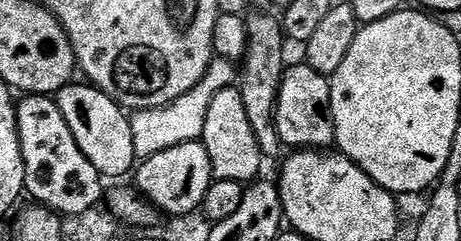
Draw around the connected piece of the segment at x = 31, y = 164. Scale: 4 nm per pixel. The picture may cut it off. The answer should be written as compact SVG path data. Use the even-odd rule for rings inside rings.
M26 94L16 104L17 132L25 166L25 191L34 204L56 211L62 217L87 213L103 199L103 176L83 157L71 125L63 117L56 98Z

